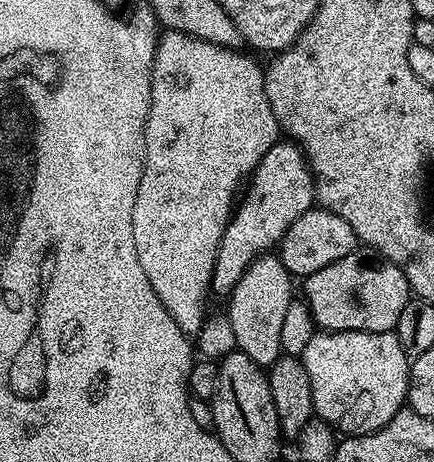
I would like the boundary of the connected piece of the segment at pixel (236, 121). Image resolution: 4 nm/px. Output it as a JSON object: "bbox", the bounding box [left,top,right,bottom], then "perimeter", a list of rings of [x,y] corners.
{"bbox":[132,31,280,339],"perimeter":[[[166,31],[159,36],[154,56],[154,66],[150,76],[150,110],[146,116],[144,171],[140,179],[140,187],[136,191],[136,207],[132,207],[132,239],[136,239],[136,255],[140,259],[140,267],[144,267],[144,275],[148,275],[148,283],[152,283],[152,291],[156,291],[160,303],[164,303],[168,315],[176,319],[176,327],[180,327],[180,331],[184,331],[184,335],[191,339],[197,338],[203,327],[202,307],[206,303],[206,293],[211,292],[210,280],[214,274],[216,251],[220,247],[220,239],[236,205],[234,192],[237,191],[238,184],[242,180],[243,184],[253,174],[262,156],[280,140],[278,120],[276,115],[272,115],[272,103],[268,103],[268,95],[264,91],[263,66],[261,64],[258,66],[249,55],[251,56],[249,52],[220,47],[216,43],[208,43],[187,33]]]}

